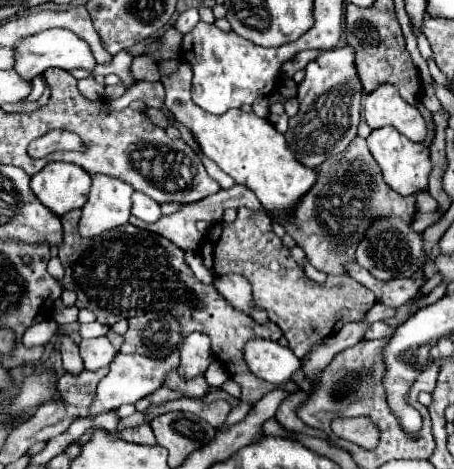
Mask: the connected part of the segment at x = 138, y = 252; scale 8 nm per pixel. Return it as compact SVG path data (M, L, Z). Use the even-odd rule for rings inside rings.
M72 209L62 217L64 243L58 249L58 257L64 267L64 289L78 295L78 309L90 309L96 319L108 327L120 319L136 317L146 311L170 313L180 323L182 339L192 331L200 331L210 337L214 357L222 363L230 363L230 377L242 387L242 401L254 405L266 393L276 389L270 383L264 383L264 379L252 375L242 357L242 347L252 339L278 341L282 331L276 323L258 325L248 315L232 309L214 287L202 285L194 277L192 269L188 269L184 261L184 251L162 235L126 223L102 237L84 241L76 231L78 219L80 209ZM108 249L114 251L112 257L108 255Z

